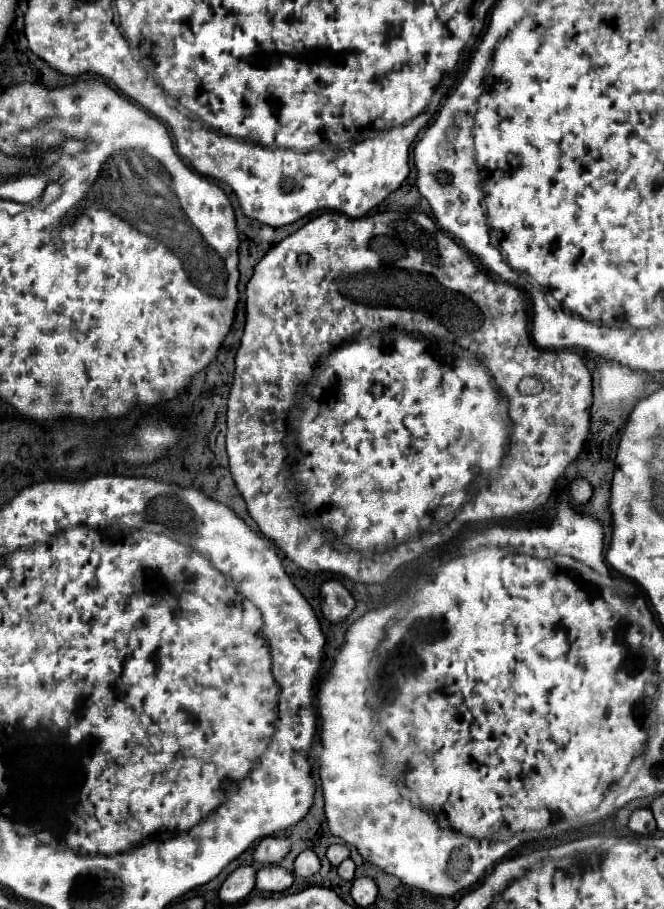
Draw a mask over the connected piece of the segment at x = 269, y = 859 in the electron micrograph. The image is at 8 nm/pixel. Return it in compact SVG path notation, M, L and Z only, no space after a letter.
M268 836L258 842L252 852L252 858L262 864L278 864L290 850L290 840L282 836Z

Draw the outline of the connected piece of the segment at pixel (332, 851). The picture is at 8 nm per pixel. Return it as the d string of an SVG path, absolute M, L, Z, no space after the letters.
M332 844L332 846L328 846L328 850L326 850L326 858L330 860L330 864L334 864L334 866L338 866L342 860L346 860L350 856L350 850L344 846L344 844Z

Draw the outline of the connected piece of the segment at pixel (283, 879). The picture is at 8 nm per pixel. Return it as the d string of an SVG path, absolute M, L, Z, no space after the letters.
M264 866L256 872L256 888L260 892L284 892L292 880L292 874L282 866Z

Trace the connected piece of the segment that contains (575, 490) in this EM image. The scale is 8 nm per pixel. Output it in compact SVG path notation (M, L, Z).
M576 478L570 484L570 494L572 494L574 504L584 504L592 498L592 486L586 478Z

